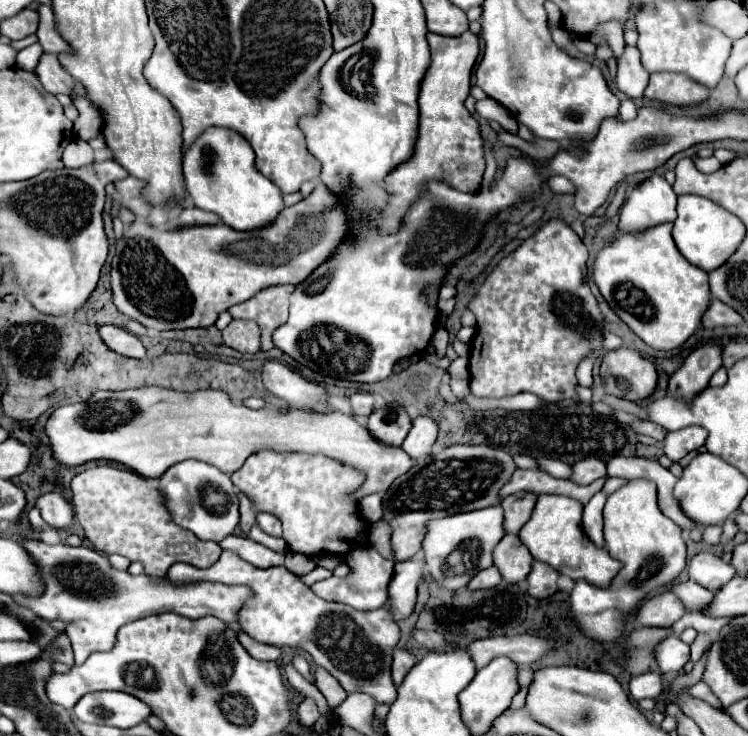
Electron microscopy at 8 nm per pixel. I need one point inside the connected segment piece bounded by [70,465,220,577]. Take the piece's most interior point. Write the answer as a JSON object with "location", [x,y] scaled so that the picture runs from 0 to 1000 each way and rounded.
{"location":[162,696]}

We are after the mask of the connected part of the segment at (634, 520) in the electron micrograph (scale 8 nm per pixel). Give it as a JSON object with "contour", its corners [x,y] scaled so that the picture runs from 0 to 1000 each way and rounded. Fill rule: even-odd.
{"contour":[[[837,654],[837,659],[813,675],[807,686],[807,735],[810,749],[832,762],[834,770],[813,800],[789,795],[789,803],[783,803],[783,792],[770,789],[762,806],[762,827],[767,844],[783,863],[799,871],[821,871],[832,863],[834,838],[861,811],[890,798],[909,781],[917,768],[917,740],[912,719],[885,700],[877,681],[877,659],[869,654]]]}

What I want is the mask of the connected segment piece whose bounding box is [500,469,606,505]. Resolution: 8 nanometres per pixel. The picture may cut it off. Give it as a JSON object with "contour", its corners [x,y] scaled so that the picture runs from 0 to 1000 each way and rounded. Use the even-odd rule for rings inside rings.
{"contour":[[[690,637],[690,643],[684,643],[679,659],[674,659],[674,664],[668,664],[668,678],[687,673],[687,670],[714,670],[714,673],[754,673],[762,678],[775,681],[778,686],[783,686],[789,681],[789,675],[794,670],[799,670],[807,659],[807,651],[799,651],[791,659],[775,662],[765,654],[754,654],[754,651],[743,651],[722,637]]]}

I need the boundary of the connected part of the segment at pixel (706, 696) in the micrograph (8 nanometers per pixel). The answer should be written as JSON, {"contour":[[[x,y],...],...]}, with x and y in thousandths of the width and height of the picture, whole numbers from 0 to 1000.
{"contour":[[[939,925],[936,928],[930,928],[925,936],[920,936],[920,942],[925,944],[925,947],[930,947],[930,950],[941,950],[944,955],[949,955],[952,961],[960,961],[960,963],[965,963],[965,955],[955,947],[955,942],[947,936],[947,931],[941,931]]]}

